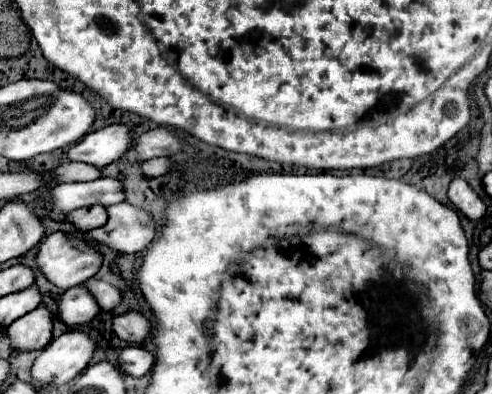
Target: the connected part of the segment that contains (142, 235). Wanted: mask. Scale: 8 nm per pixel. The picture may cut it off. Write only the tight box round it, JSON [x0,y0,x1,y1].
[87,203,155,253]

